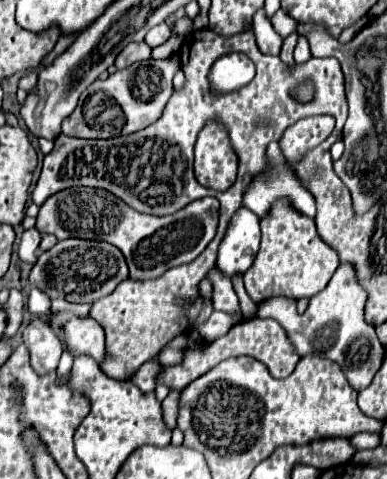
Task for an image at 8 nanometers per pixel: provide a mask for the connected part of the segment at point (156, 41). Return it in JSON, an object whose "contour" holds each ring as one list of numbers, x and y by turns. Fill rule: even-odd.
{"contour":[[160,23,158,27,154,27,154,29,148,31,146,43,148,43,150,47,158,47,158,45,162,45,164,41,168,41,170,35,172,35,172,33,170,33,170,27,168,27,166,23]]}

